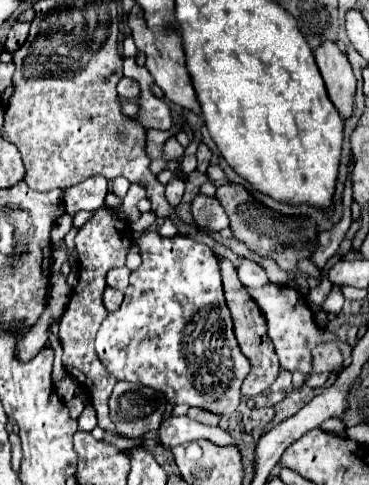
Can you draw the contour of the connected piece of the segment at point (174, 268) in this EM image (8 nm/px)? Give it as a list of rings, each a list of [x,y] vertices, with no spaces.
[[[143,230],[133,232],[133,242],[143,262],[131,272],[121,308],[111,312],[97,332],[95,350],[99,360],[117,380],[139,382],[161,390],[171,404],[189,404],[215,414],[233,414],[241,402],[239,386],[249,374],[249,360],[243,356],[233,336],[231,314],[221,288],[219,258],[207,244],[185,234],[165,238],[159,232]]]

